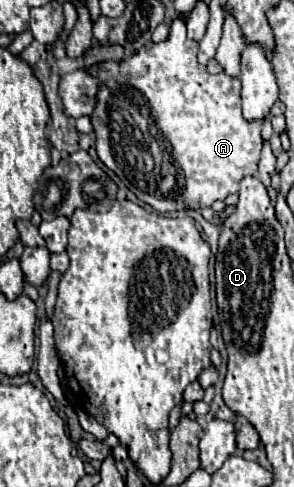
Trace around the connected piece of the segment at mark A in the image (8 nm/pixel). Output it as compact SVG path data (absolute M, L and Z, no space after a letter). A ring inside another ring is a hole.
M175 19L169 37L163 43L143 47L137 55L127 57L121 63L111 61L95 65L97 69L89 69L91 75L97 73L99 79L107 81L107 87L97 95L97 107L91 115L97 135L97 155L129 191L159 213L209 207L217 199L239 193L239 181L245 175L257 173L263 143L261 121L245 121L241 113L241 81L227 73L211 75L197 63L197 47L199 45L185 35L185 21ZM151 147L159 149L163 157L159 165L161 171L157 169L161 175L151 175L153 167L145 167L145 149Z

